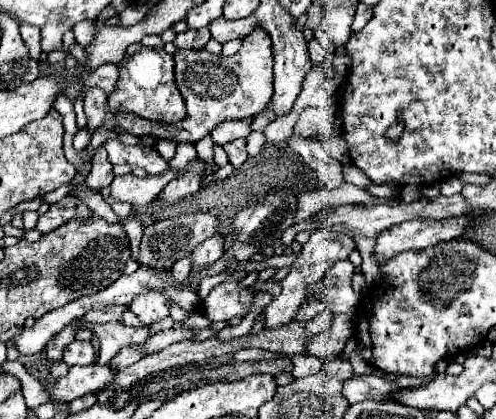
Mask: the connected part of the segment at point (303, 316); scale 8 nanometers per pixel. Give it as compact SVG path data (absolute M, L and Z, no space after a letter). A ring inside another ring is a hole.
M310 300L301 305L294 320L299 322L309 320L326 309L327 305L325 303L318 300Z

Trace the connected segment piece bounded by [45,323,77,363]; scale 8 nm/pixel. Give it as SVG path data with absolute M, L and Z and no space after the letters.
M71 323L69 327L65 327L59 335L55 335L55 337L47 343L47 347L45 347L45 351L47 351L47 361L59 363L59 361L63 359L63 351L65 351L65 347L73 341L75 331L77 331L77 327L75 327L75 323Z

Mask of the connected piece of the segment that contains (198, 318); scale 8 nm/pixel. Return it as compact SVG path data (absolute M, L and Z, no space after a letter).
M188 311L188 317L182 322L183 328L189 330L200 330L206 327L209 327L209 319L202 315L198 314L195 311Z

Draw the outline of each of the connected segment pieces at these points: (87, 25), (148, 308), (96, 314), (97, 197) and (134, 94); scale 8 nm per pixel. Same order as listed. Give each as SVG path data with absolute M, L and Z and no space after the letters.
M83 21L83 23L77 23L77 27L73 27L73 33L75 33L75 41L77 41L81 47L87 47L87 43L95 37L95 31L93 31L93 21Z
M139 295L139 299L131 303L131 311L143 325L151 325L169 317L169 305L163 295Z
M119 305L119 307L105 307L103 311L89 311L83 319L85 319L85 321L93 321L93 323L111 323L111 321L121 323L125 311L127 311L125 305Z
M84 183L77 186L77 196L95 213L103 217L108 223L118 223L118 218L113 212L111 206L105 202L99 192L92 192Z
M143 47L133 57L127 57L119 65L119 91L109 95L107 99L109 111L117 113L133 113L137 117L161 123L179 123L187 117L187 109L183 97L175 85L173 75L173 55L165 53L163 49Z

